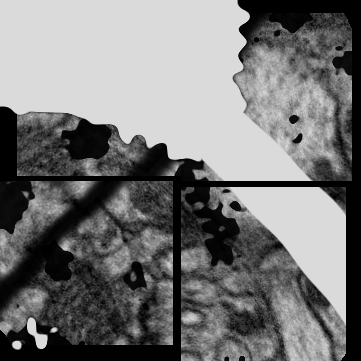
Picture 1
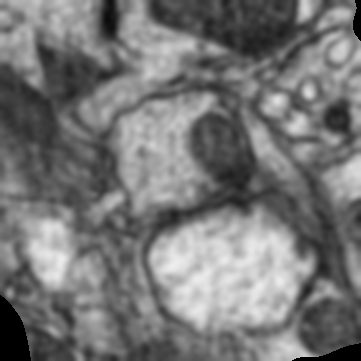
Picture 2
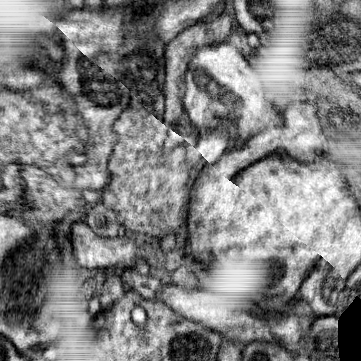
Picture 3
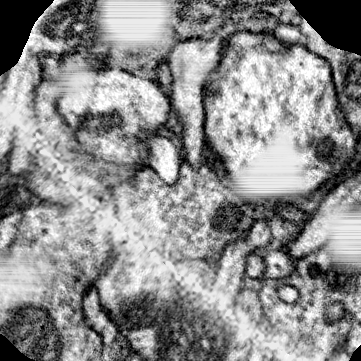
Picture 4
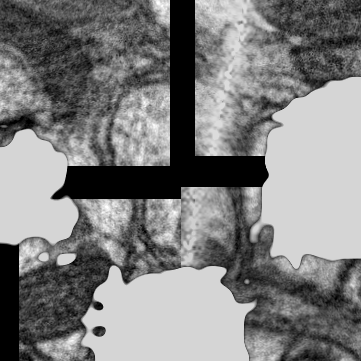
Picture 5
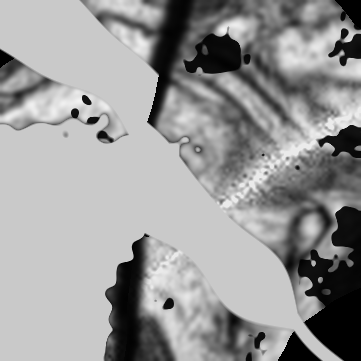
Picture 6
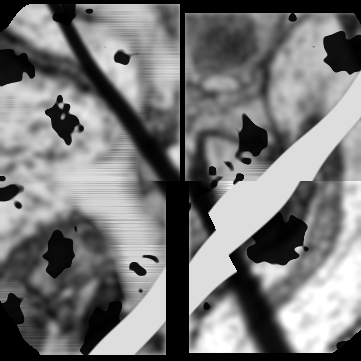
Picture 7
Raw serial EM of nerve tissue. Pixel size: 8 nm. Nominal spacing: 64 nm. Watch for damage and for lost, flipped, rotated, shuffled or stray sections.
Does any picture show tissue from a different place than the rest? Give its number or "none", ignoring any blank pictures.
7

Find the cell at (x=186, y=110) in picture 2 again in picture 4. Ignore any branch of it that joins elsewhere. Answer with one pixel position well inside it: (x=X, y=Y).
(x=195, y=214)

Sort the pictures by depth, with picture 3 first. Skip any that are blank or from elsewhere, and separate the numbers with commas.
3, 4, 1, 2, 5, 6

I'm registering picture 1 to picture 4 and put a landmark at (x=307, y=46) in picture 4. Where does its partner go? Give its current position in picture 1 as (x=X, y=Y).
(x=320, y=80)

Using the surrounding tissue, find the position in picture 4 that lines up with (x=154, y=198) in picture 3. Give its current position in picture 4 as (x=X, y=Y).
(x=204, y=217)

